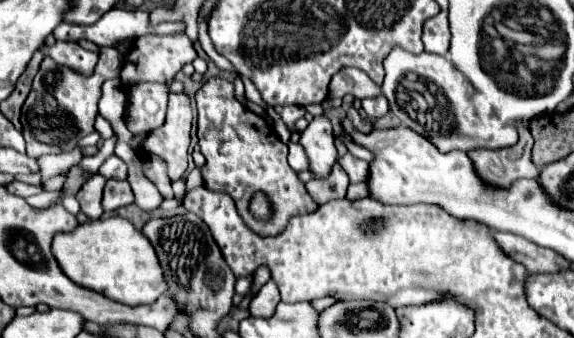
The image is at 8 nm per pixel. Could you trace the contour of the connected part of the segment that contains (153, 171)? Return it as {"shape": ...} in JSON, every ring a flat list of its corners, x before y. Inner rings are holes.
{"shape":[[143,154,143,174,159,188,159,192,165,198,173,198,173,190,171,190,171,180,167,176,167,164,163,158,159,158,157,154]]}

